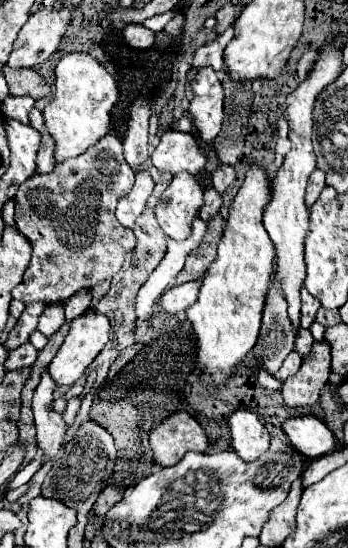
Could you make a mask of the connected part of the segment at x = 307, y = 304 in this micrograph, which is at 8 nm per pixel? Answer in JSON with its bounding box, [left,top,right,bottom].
[301,286,321,328]

